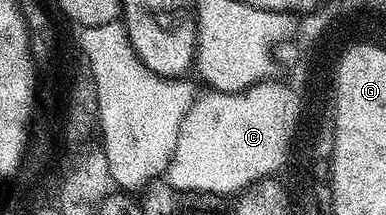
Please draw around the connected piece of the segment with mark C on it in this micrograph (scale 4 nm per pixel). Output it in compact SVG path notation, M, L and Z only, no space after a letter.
M267 79L242 93L207 92L201 96L180 125L179 139L164 174L171 189L185 193L241 194L258 181L275 176L274 165L286 153L298 101L293 91Z

